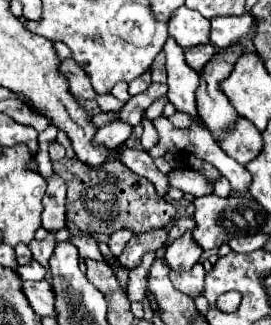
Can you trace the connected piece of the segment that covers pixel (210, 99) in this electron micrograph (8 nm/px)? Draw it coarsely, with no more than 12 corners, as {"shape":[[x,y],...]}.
{"shape":[[240,43],[220,49],[200,71],[198,115],[216,137],[238,113],[220,89],[244,55]]}

